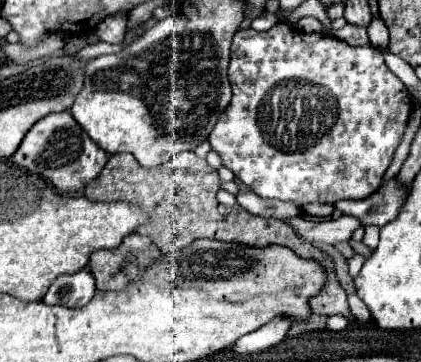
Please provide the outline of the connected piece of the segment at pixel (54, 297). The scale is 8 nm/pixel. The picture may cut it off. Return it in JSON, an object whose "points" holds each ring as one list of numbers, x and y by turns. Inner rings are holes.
{"points":[[80,270,76,274,58,276,50,284,50,288,42,300,50,306,62,304,68,308,82,308,92,300,94,294,96,294,94,276,88,270]]}

